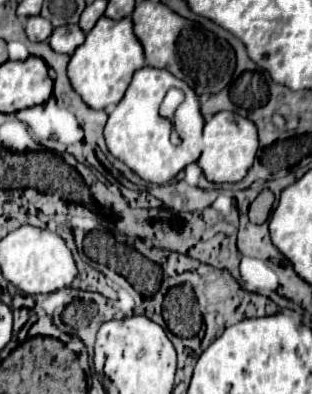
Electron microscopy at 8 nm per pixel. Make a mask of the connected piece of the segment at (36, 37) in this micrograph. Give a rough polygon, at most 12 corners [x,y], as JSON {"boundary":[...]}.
{"boundary":[[42,16],[26,22],[30,42],[46,42],[52,36],[52,24]]}

